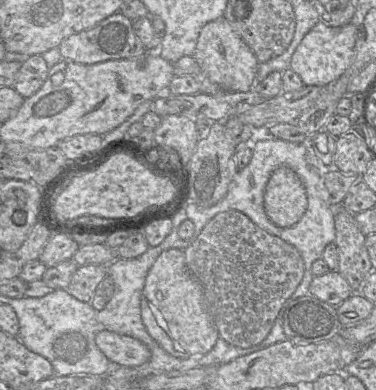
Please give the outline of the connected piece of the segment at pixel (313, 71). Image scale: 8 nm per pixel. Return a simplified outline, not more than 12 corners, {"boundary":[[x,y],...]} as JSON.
{"boundary":[[319,21],[290,68],[306,86],[326,86],[349,67],[356,27]]}

